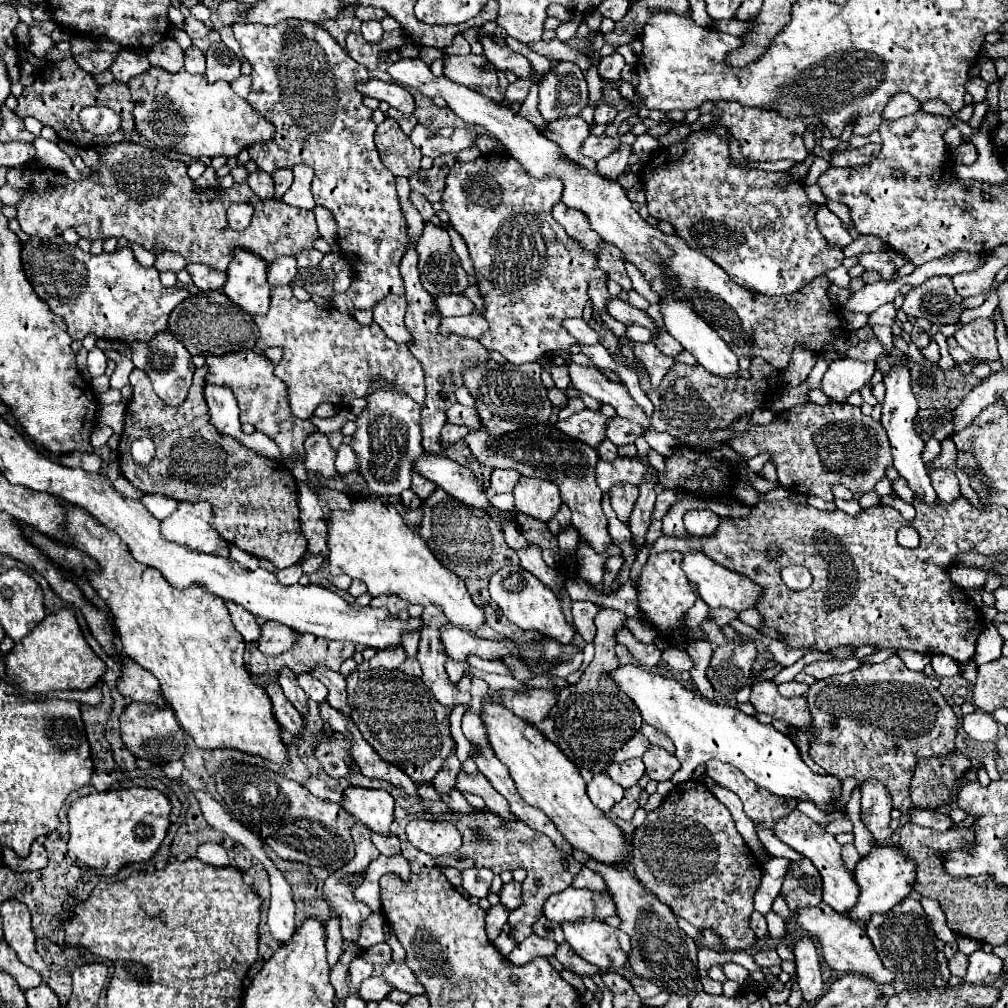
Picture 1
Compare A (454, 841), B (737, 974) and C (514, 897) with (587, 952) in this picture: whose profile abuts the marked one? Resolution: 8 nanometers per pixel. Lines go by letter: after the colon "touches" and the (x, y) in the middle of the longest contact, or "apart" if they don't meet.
A: apart
B: apart
C: apart

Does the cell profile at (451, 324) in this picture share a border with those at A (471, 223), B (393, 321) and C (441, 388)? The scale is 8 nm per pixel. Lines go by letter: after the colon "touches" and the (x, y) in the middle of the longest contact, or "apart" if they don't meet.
A: touches (487, 325)
B: apart
C: touches (452, 335)

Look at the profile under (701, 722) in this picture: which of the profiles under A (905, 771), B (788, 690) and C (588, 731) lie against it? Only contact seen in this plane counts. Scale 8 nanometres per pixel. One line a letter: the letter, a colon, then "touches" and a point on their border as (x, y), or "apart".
A: touches (836, 775)
B: apart
C: touches (626, 693)

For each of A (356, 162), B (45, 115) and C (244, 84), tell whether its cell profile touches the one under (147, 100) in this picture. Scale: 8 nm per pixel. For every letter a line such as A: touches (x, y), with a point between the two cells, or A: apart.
A: touches (266, 120)
B: touches (134, 105)
C: touches (236, 93)

